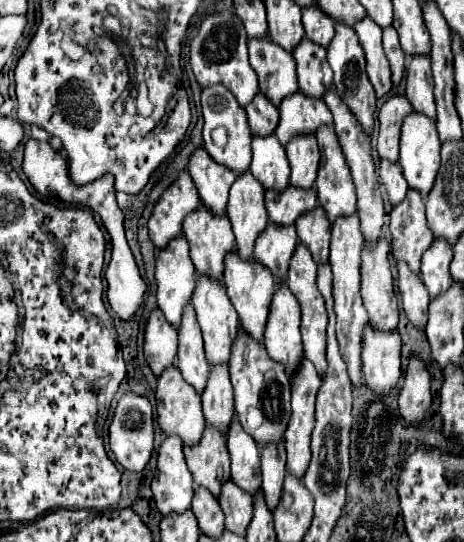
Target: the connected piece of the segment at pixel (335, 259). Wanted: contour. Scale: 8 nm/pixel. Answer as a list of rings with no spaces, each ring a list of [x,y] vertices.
[[[352,215],[352,219],[336,219],[336,227],[332,227],[332,243],[330,243],[330,267],[334,273],[336,337],[340,343],[342,359],[348,365],[348,375],[356,389],[364,385],[362,337],[368,325],[368,315],[360,299],[360,253],[362,253],[362,235],[360,235],[360,221],[356,219],[356,215]]]

